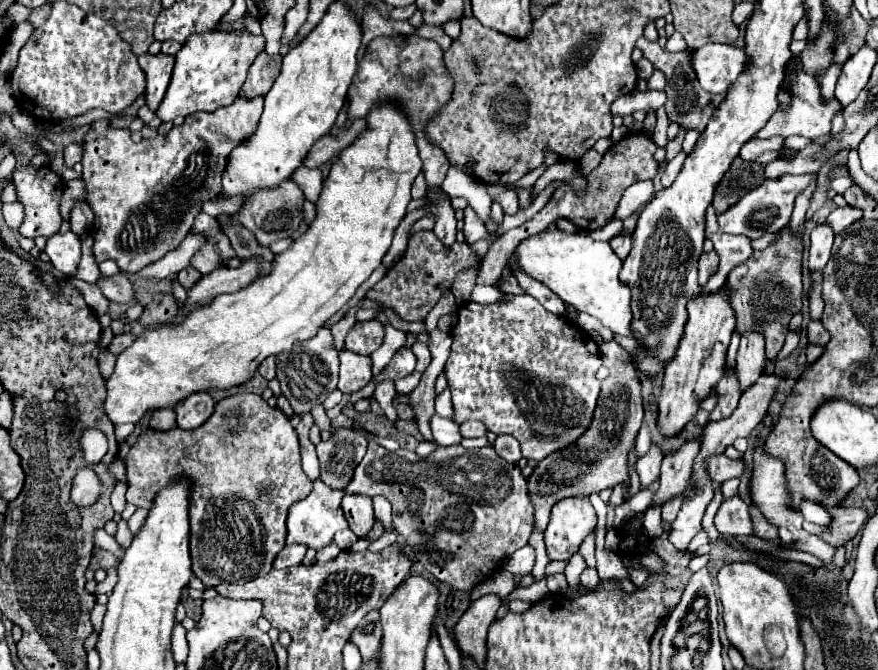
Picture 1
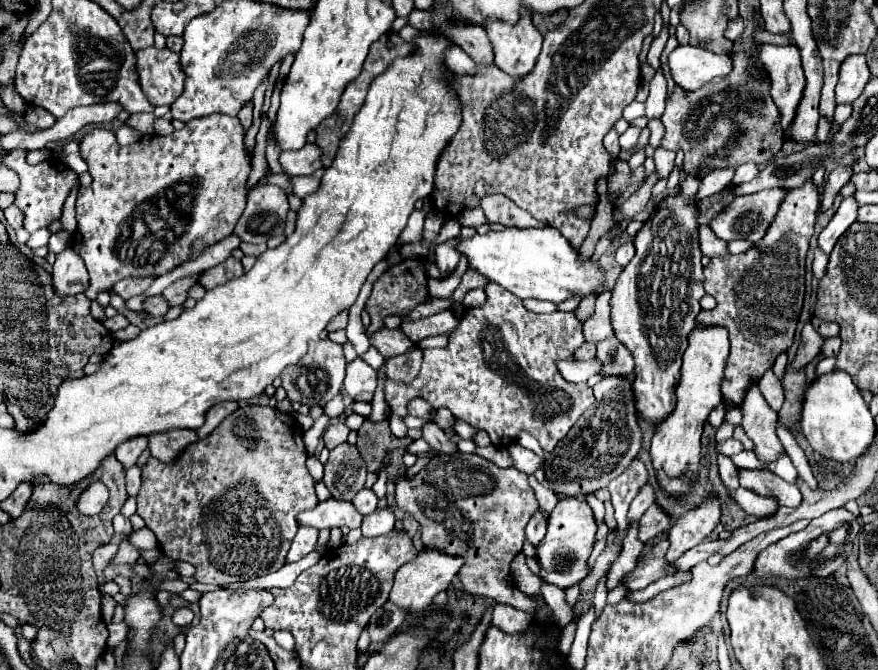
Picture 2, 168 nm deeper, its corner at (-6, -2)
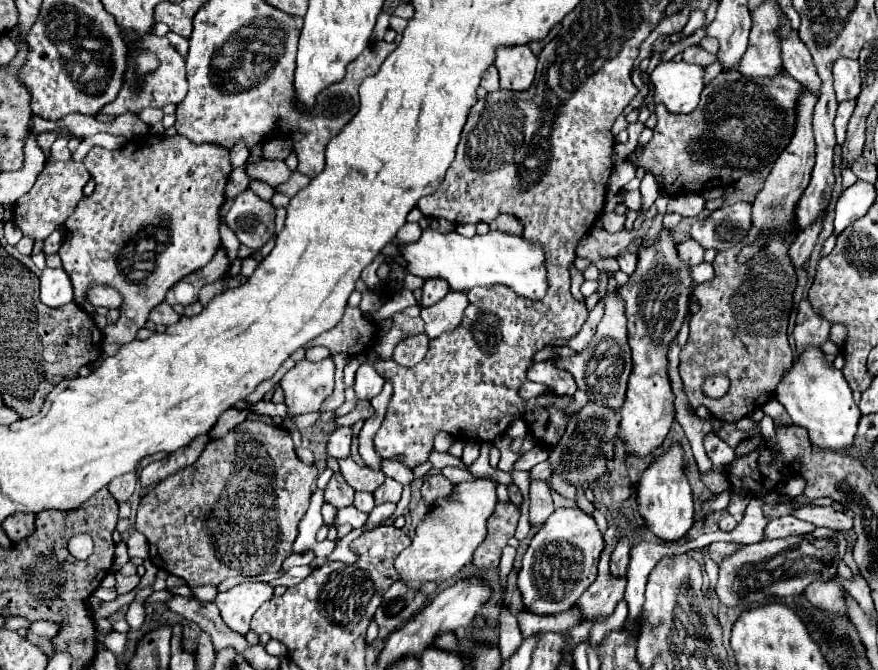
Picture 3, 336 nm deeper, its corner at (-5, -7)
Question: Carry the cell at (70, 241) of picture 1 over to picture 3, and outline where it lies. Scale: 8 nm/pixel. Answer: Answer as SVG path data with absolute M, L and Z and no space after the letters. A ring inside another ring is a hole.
M45 268L39 276L39 300L45 306L57 308L73 302L73 286L63 268Z

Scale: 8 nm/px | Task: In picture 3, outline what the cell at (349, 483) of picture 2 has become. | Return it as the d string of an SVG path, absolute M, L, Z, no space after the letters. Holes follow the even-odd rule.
M341 472L333 474L327 488L325 488L325 502L335 506L335 508L345 508L353 504L353 494L355 490L343 480Z

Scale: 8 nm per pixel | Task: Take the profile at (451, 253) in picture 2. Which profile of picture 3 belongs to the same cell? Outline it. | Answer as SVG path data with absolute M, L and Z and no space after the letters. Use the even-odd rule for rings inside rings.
M427 280L423 284L423 294L421 294L419 306L427 308L427 306L437 304L447 292L449 292L449 288L447 288L447 284L443 284L443 280Z

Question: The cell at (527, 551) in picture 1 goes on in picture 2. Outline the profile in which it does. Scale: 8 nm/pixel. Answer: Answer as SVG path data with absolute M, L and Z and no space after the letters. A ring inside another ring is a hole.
M536 511L536 515L530 519L526 527L526 539L536 547L544 539L544 535L546 535L546 517L540 511Z

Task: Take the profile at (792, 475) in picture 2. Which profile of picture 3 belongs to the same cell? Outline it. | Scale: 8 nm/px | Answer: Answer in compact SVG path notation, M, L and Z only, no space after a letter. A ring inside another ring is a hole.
M765 414L763 420L759 422L759 426L761 426L761 434L763 434L765 440L773 440L775 438L775 422L773 422L771 416Z

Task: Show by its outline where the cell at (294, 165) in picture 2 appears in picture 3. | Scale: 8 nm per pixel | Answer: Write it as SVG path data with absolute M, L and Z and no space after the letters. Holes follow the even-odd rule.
M261 160L261 162L255 162L255 164L247 164L245 172L247 172L247 176L251 180L265 182L265 184L269 184L273 188L287 182L289 174L291 174L283 160Z

